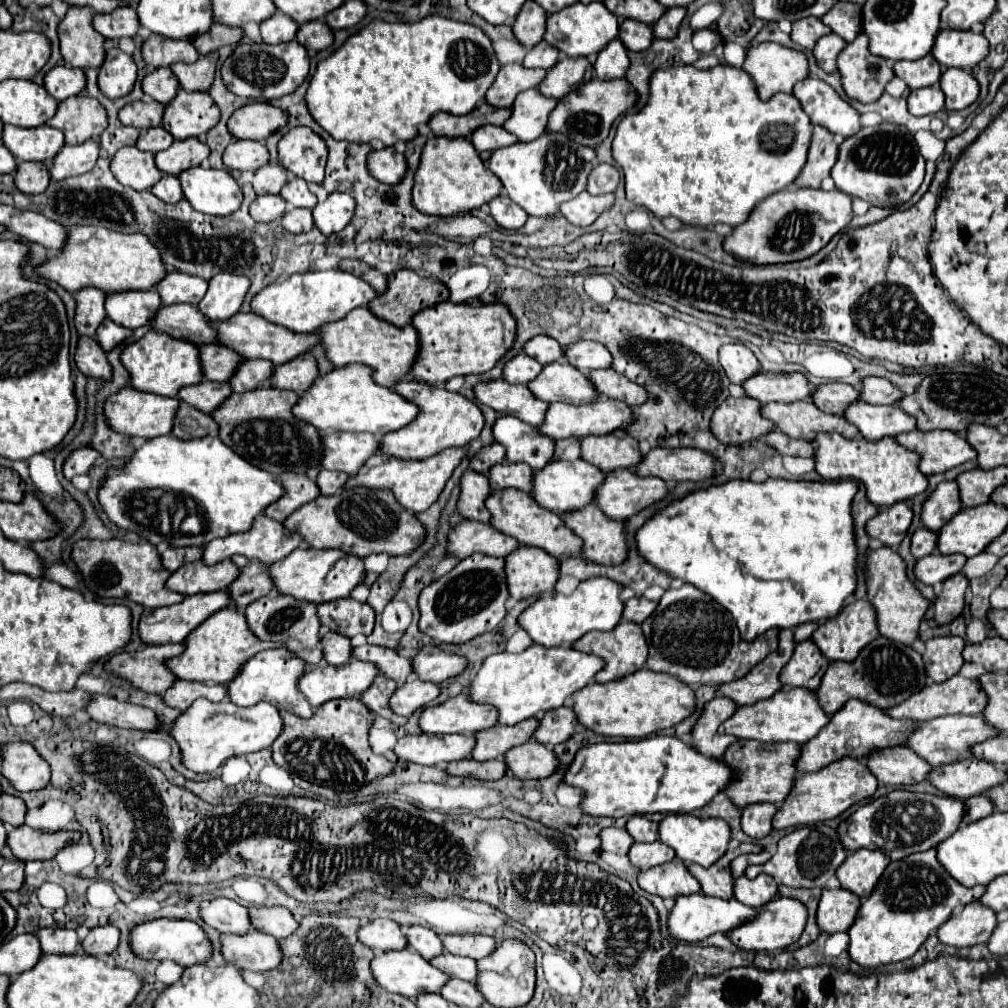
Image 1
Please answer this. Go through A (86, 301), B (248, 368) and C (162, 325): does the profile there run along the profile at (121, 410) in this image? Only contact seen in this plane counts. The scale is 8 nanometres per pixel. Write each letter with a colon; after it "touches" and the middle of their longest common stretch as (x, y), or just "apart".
A: apart
B: apart
C: apart

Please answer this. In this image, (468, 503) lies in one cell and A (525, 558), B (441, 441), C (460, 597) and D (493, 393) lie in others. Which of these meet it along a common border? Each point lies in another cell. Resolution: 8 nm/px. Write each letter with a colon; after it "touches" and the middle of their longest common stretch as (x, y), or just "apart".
A: apart
B: apart
C: apart
D: apart

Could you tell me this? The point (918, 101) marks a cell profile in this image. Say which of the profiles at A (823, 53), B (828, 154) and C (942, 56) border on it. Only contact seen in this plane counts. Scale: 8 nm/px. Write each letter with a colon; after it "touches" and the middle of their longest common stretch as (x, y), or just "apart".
A: apart
B: apart
C: apart

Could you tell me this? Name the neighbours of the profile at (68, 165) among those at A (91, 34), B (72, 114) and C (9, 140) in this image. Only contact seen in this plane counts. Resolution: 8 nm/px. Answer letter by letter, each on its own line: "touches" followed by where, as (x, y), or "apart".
A: apart
B: touches (81, 143)
C: touches (55, 155)

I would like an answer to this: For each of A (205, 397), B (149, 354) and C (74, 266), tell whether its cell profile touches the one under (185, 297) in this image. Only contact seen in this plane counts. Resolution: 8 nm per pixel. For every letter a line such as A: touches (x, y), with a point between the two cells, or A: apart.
A: apart
B: apart
C: touches (161, 279)

